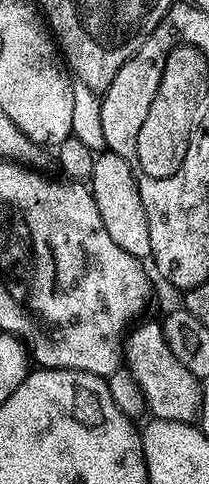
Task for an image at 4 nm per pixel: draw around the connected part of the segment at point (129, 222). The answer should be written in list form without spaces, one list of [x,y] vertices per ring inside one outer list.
[[[98,154],[93,161],[91,190],[111,241],[115,241],[123,253],[131,253],[131,257],[145,261],[151,256],[151,229],[147,225],[147,213],[143,213],[143,197],[139,197],[139,185],[135,185],[133,169],[127,161],[123,161],[123,157]]]

